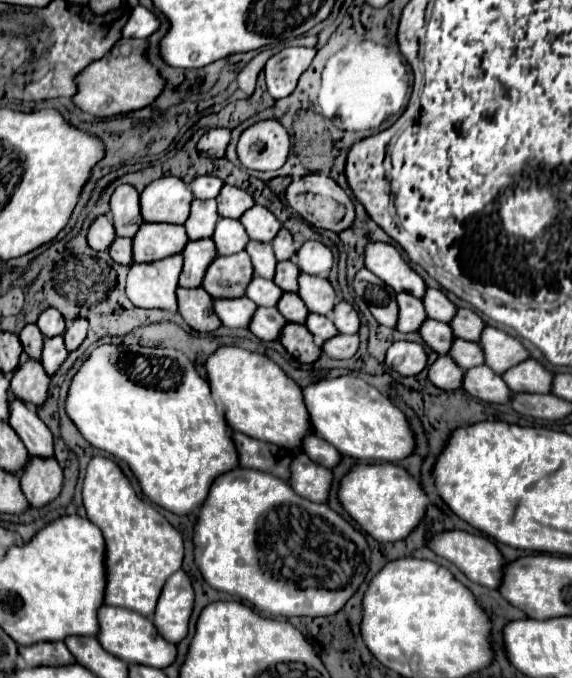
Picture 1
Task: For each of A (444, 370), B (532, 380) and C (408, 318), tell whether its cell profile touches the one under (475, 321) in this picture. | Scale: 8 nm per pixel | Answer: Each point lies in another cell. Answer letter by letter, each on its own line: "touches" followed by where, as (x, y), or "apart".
A: apart
B: apart
C: apart

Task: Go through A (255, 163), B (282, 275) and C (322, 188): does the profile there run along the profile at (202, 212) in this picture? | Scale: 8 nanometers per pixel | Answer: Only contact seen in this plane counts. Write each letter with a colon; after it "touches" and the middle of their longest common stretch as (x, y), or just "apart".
A: apart
B: apart
C: apart

